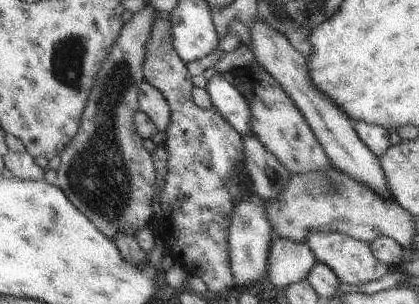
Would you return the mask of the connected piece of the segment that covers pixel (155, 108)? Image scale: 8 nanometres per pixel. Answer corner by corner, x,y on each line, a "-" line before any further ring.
146,80
142,81
138,104
139,109
152,119
157,132
166,132
168,130
171,121
171,108
161,90
158,90

